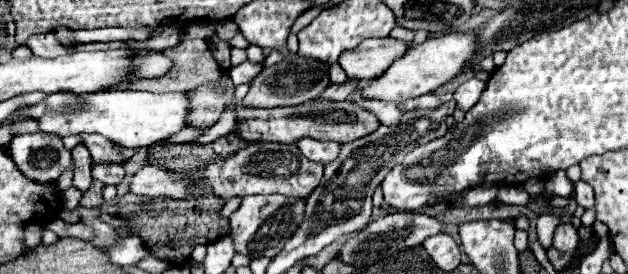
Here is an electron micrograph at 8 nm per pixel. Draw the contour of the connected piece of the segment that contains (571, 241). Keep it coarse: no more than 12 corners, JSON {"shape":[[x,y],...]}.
{"shape":[[570,222],[554,230],[554,248],[574,252],[578,232]]}

